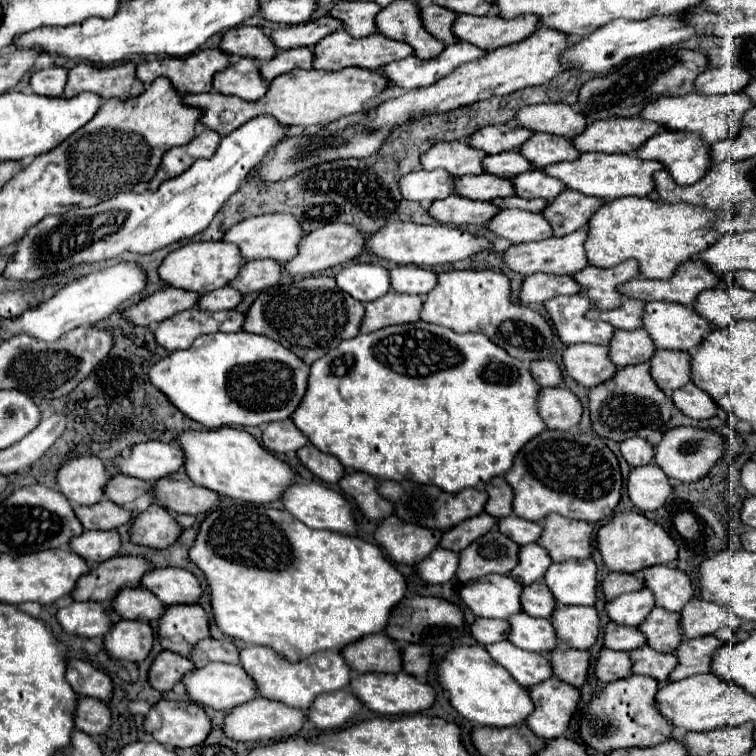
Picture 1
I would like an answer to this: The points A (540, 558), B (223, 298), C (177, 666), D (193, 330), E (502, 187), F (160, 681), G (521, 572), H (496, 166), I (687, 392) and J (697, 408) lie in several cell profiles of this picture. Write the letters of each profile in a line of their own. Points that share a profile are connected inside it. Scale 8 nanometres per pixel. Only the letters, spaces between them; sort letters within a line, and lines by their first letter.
A G
B
C F
D
E
H
I J

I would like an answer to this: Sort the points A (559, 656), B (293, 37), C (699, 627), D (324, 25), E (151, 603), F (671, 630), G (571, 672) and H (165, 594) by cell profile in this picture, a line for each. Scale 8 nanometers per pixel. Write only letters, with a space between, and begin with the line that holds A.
A G
B D
C
E
F
H

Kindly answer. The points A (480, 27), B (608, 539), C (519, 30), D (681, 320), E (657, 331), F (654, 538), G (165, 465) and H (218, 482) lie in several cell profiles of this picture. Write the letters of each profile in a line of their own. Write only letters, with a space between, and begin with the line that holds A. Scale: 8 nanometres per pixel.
A C
B F
D E
G
H

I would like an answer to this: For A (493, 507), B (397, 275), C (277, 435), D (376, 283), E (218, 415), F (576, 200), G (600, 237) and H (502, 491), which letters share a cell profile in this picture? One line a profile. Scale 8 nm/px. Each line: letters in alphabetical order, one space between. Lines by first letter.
A H
B
C
D
E
F
G

